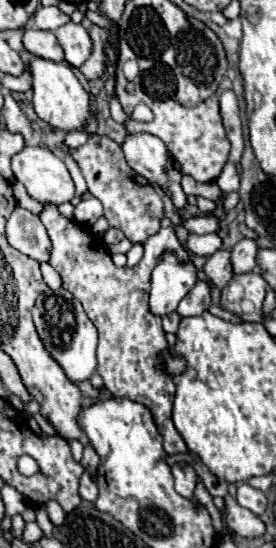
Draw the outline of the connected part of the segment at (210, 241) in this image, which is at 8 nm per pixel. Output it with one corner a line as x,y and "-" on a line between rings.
208,233
208,235
190,235
188,239
188,251
194,255
212,255
222,247
222,239
218,233

